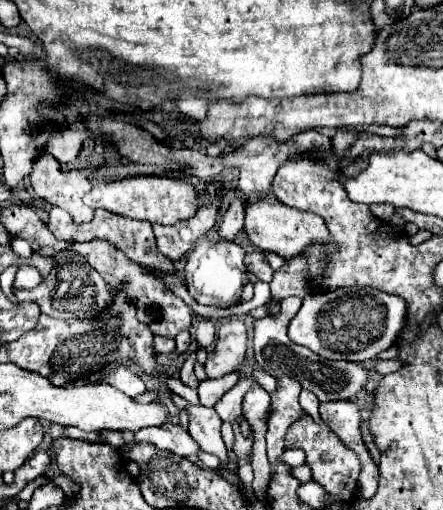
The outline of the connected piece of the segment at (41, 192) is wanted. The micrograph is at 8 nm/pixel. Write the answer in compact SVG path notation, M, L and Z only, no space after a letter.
M42 153L34 163L30 181L38 197L66 209L76 223L92 221L94 209L82 201L82 197L92 189L92 181L82 171L62 171L60 163L50 153Z

